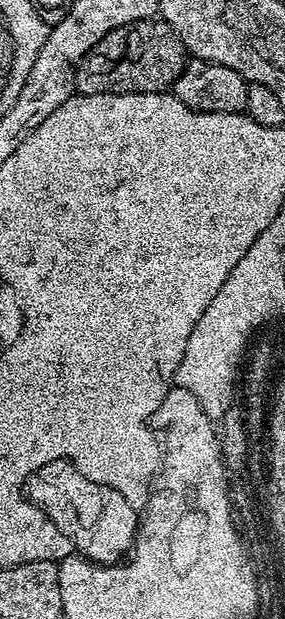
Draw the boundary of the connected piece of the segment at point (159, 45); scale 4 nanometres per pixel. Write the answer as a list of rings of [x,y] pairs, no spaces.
[[[161,18],[141,20],[112,30],[78,64],[75,89],[83,96],[97,92],[164,92],[173,89],[188,59],[186,47]]]

